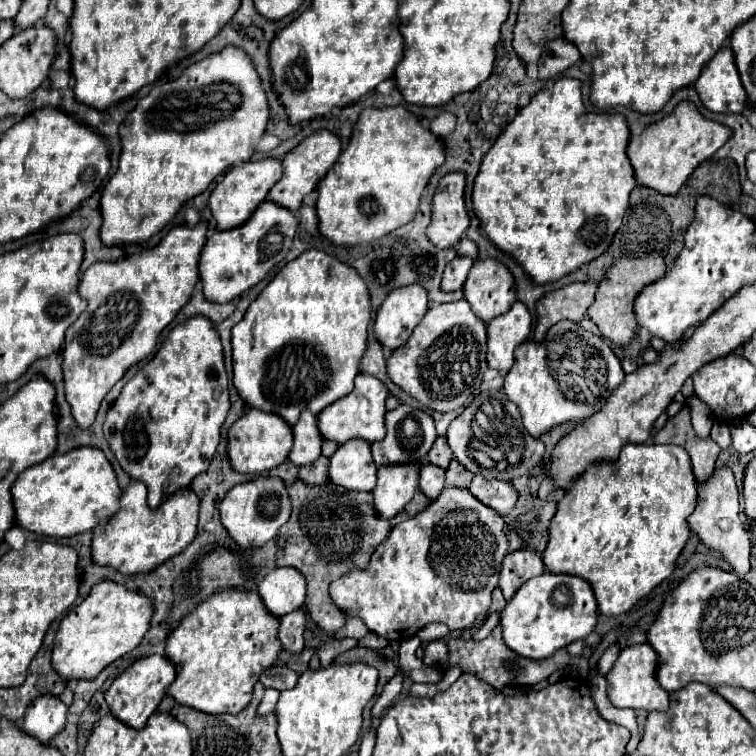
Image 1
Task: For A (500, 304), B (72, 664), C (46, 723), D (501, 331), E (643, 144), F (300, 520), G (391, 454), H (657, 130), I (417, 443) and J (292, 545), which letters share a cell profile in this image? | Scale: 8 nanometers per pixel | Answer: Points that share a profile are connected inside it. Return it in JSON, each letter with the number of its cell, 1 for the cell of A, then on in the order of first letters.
{"A":1,"B":2,"C":3,"D":4,"E":5,"F":6,"G":7,"H":5,"I":7,"J":6}

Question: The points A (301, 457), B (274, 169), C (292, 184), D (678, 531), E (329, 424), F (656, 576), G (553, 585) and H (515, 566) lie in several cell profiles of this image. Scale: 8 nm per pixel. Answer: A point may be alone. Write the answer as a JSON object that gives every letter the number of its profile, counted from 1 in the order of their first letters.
{"A":1,"B":2,"C":3,"D":4,"E":5,"F":4,"G":6,"H":7}

